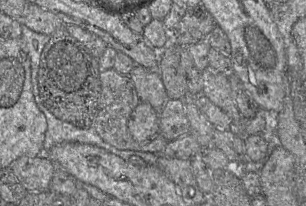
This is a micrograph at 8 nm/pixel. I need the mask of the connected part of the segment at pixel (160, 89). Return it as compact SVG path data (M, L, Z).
M135 65L129 74L141 102L160 112L168 100L161 76L157 70Z

